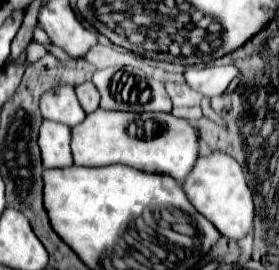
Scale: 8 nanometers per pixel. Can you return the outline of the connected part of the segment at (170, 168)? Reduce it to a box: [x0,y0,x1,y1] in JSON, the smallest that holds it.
[72,108,198,182]

